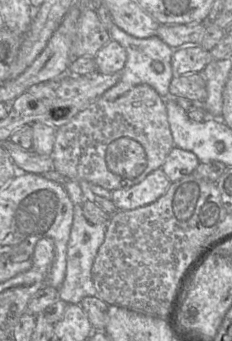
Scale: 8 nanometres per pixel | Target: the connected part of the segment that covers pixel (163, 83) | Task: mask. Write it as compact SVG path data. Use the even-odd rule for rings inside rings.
M115 24L110 29L109 34L112 40L120 43L126 49L127 60L123 70L121 71L119 82L115 86L108 89L102 97L108 101L114 101L141 84L151 86L162 97L168 97L170 95L170 82L174 77L174 72L172 69L172 55L174 49L157 36L152 36L149 38L136 38L127 34ZM154 61L160 61L163 63L164 69L161 73L157 73L153 69L152 64Z

